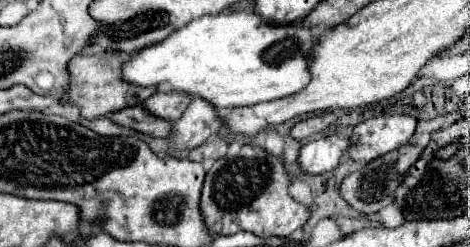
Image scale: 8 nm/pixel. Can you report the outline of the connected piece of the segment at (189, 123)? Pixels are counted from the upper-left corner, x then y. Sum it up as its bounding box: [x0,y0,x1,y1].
[170,99,222,149]

